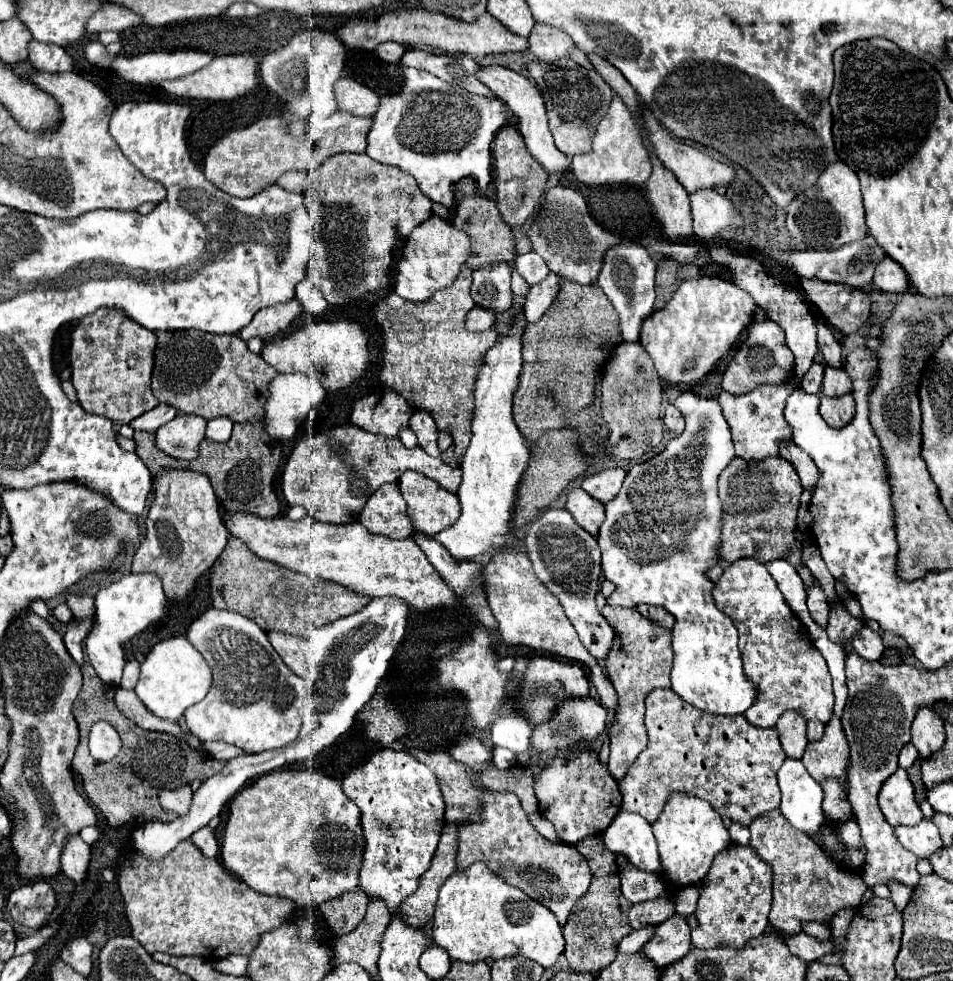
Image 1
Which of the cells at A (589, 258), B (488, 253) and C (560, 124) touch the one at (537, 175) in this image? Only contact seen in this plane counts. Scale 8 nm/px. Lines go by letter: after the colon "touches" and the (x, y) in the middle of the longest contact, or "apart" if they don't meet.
A: touches (542, 198)
B: touches (500, 216)
C: apart

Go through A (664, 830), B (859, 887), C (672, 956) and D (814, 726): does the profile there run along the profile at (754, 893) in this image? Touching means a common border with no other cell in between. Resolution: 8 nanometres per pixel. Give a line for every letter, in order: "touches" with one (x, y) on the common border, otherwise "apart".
A: touches (713, 861)
B: touches (771, 885)
C: touches (691, 938)
D: apart

